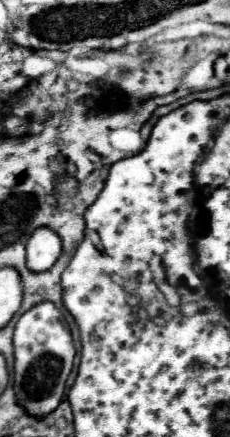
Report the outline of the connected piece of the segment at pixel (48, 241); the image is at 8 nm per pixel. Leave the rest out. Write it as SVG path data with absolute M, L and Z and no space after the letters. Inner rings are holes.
M38 228L26 244L26 268L30 272L46 272L60 258L62 242L50 228Z

